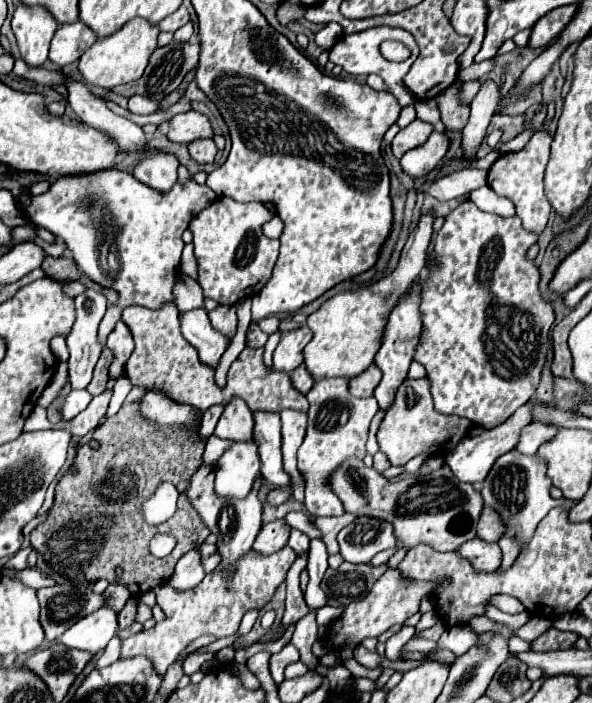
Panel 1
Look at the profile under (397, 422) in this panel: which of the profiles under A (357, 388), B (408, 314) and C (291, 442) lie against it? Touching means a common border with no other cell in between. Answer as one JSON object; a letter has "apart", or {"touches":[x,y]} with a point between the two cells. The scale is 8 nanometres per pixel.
{"A":"apart","B":{"touches":[395,394]},"C":"apart"}

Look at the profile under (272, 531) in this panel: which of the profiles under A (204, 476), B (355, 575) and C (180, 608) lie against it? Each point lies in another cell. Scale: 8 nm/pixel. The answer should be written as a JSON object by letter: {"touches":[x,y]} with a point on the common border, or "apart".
{"A":{"touches":[256,536]},"B":"apart","C":{"touches":[268,554]}}

